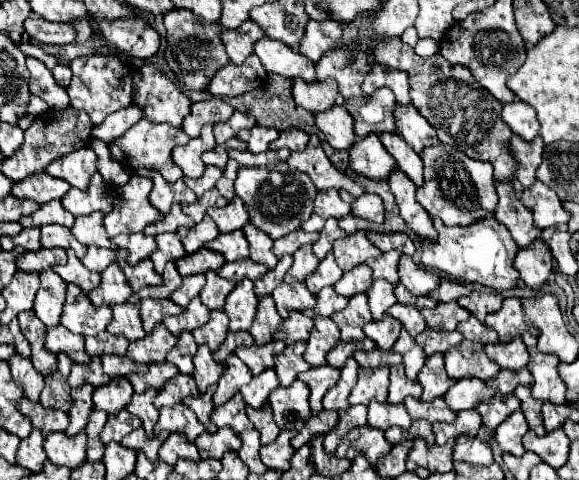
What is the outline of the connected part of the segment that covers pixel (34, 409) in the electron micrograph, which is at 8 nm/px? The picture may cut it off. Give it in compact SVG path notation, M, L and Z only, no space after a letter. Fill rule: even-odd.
M22 398L18 404L18 410L24 412L24 416L30 418L32 426L42 432L42 436L48 436L50 432L66 432L70 420L66 412L52 412L42 408L42 404L32 404L30 400Z

